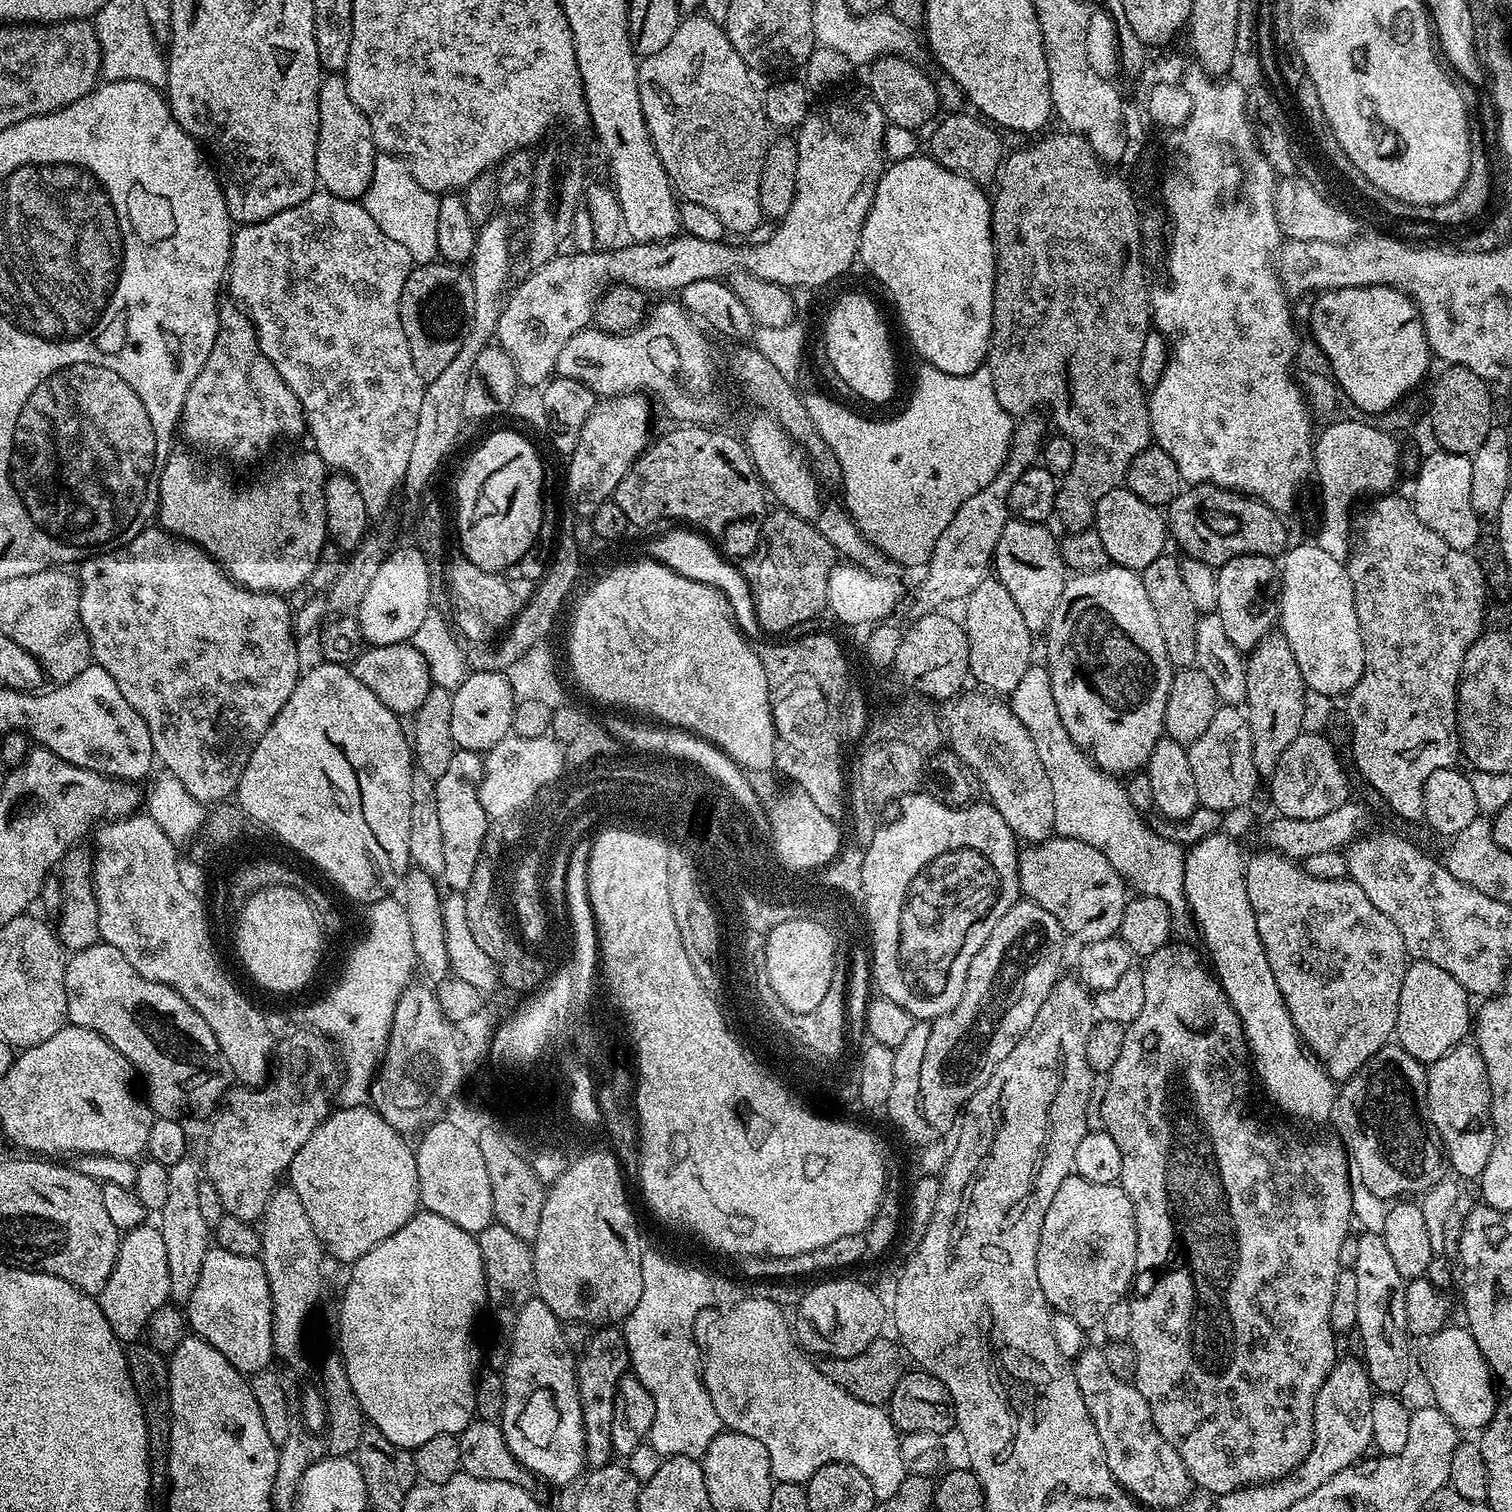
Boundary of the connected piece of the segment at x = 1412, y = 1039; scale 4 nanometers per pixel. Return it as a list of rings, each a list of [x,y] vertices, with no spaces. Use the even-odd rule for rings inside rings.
[[[1412,960],[1406,970],[1406,978],[1402,978],[1402,994],[1398,998],[1398,1022],[1396,1023],[1395,1039],[1400,1047],[1406,1050],[1415,1060],[1427,1066],[1442,1058],[1442,1054],[1449,1052],[1454,1046],[1465,1043],[1470,1025],[1474,1020],[1473,1009],[1468,1009],[1470,993],[1458,983],[1442,966],[1434,966],[1434,962]]]

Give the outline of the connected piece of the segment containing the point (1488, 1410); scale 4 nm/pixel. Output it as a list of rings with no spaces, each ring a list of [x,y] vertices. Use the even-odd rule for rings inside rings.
[[[1445,1326],[1433,1336],[1423,1341],[1424,1353],[1420,1356],[1420,1368],[1428,1379],[1428,1388],[1432,1391],[1435,1407],[1450,1418],[1450,1422],[1461,1433],[1479,1433],[1494,1418],[1498,1395],[1492,1389],[1494,1373],[1488,1367],[1478,1342],[1474,1342],[1467,1327],[1452,1328]]]

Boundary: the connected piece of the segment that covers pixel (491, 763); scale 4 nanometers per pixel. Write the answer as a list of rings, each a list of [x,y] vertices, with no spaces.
[[[510,734],[486,753],[483,762],[484,773],[476,788],[478,802],[482,802],[482,810],[486,810],[489,821],[494,821],[497,815],[507,816],[508,812],[519,809],[540,784],[551,780],[556,775],[560,756],[551,737],[522,738]]]

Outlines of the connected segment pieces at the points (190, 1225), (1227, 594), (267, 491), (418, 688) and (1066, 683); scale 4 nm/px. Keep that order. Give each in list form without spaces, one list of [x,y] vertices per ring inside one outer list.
[[[184,1155],[177,1164],[169,1167],[170,1191],[166,1206],[158,1213],[158,1227],[162,1242],[166,1242],[166,1266],[170,1266],[170,1297],[176,1302],[187,1302],[198,1286],[198,1274],[202,1274],[202,1258],[210,1247],[210,1225],[198,1210],[198,1186],[202,1179],[202,1164]]]
[[[1239,556],[1230,558],[1216,569],[1218,582],[1218,606],[1216,612],[1222,618],[1226,638],[1234,642],[1241,653],[1247,654],[1260,647],[1261,640],[1273,631],[1274,620],[1264,616],[1264,607],[1268,604],[1268,595],[1273,595],[1278,580],[1278,564],[1271,556]]]
[[[315,450],[304,452],[289,468],[273,474],[261,484],[231,488],[224,476],[216,472],[196,472],[194,457],[173,451],[160,475],[158,524],[170,536],[189,541],[208,553],[236,584],[252,592],[289,594],[309,583],[325,541],[329,539],[328,515],[324,501],[324,484],[330,469]]]
[[[410,642],[387,644],[386,646],[368,646],[352,661],[350,668],[354,678],[401,718],[411,717],[422,706],[426,694],[434,686],[432,676],[428,672],[428,664],[420,657],[415,645]]]
[[[1109,566],[1098,570],[1097,572],[1081,572],[1073,575],[1071,578],[1065,579],[1064,589],[1062,590],[1062,598],[1058,598],[1058,606],[1054,606],[1054,614],[1050,618],[1046,629],[1046,637],[1048,641],[1044,644],[1044,652],[1048,655],[1048,661],[1046,661],[1046,667],[1050,674],[1050,690],[1054,692],[1054,706],[1058,706],[1058,718],[1062,718],[1062,726],[1066,726],[1066,734],[1070,734],[1070,738],[1074,738],[1074,742],[1085,752],[1087,756],[1092,759],[1092,763],[1096,767],[1100,768],[1103,772],[1107,772],[1117,778],[1123,777],[1123,772],[1127,774],[1139,773],[1141,769],[1147,765],[1150,754],[1154,750],[1154,746],[1165,735],[1164,730],[1164,715],[1166,714],[1166,698],[1170,694],[1170,682],[1172,681],[1172,673],[1174,671],[1172,663],[1168,661],[1168,655],[1166,654],[1166,642],[1162,642],[1162,629],[1158,627],[1158,618],[1154,615],[1154,605],[1150,602],[1150,597],[1146,595],[1146,586],[1144,585],[1144,577],[1139,572],[1131,572],[1128,568],[1118,568],[1115,566]]]

